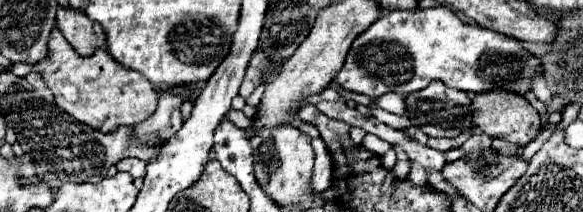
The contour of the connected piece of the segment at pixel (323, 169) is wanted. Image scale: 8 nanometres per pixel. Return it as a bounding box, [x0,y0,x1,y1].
[312,138,332,192]

